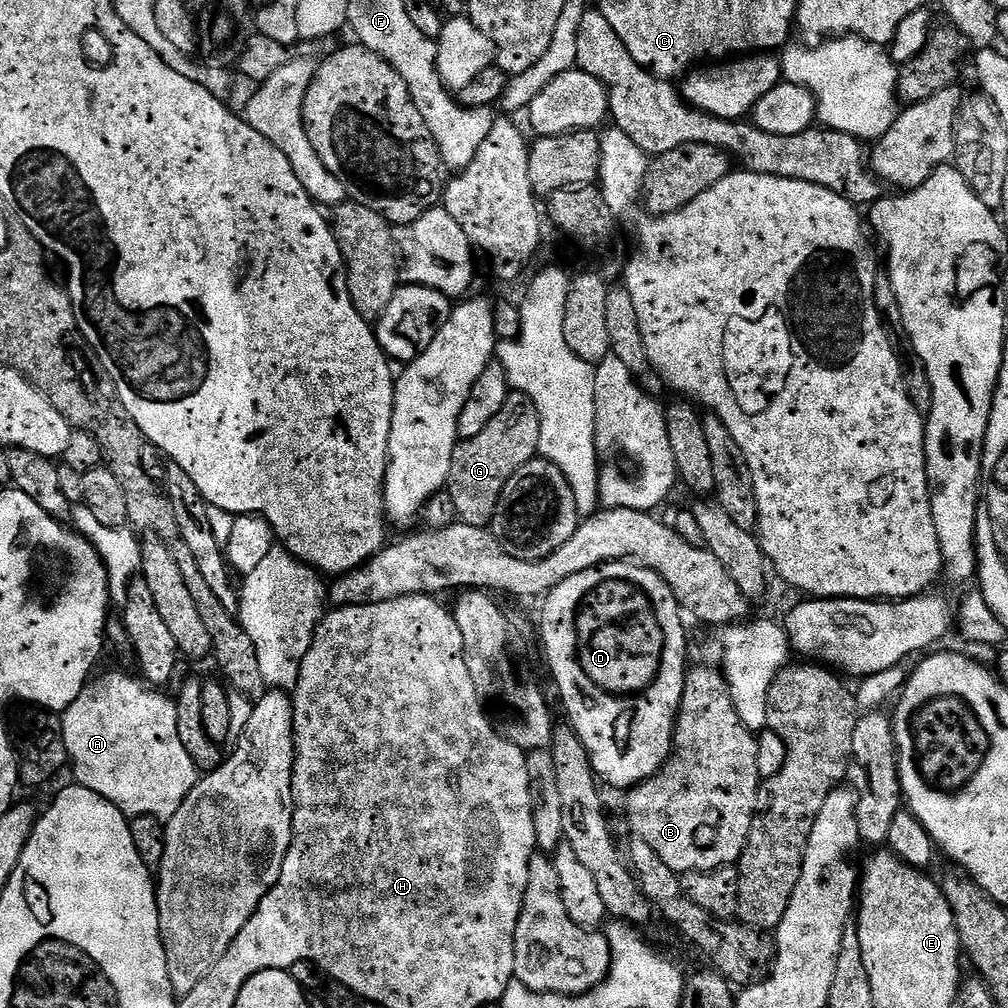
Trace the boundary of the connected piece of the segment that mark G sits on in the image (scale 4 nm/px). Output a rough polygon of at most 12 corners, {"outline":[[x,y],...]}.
{"outline":[[512,390],[482,434],[457,443],[446,495],[488,528],[540,450],[538,406]]}

